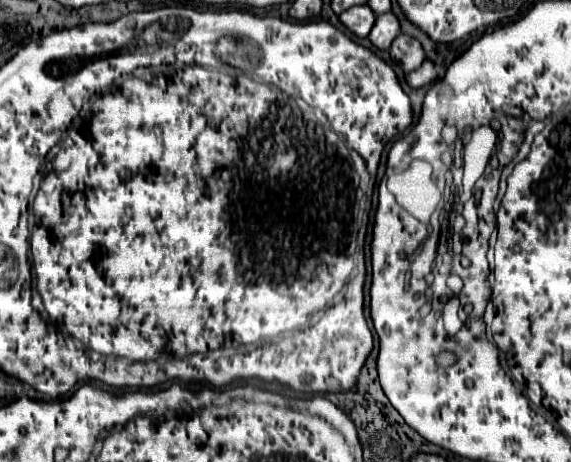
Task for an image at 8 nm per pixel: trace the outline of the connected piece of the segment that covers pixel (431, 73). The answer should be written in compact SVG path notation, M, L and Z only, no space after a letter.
M423 61L423 65L419 67L419 69L415 69L415 71L411 71L409 75L405 75L405 81L407 81L407 85L409 87L413 87L413 89L417 89L417 87L423 87L423 85L429 85L429 83L433 83L435 81L435 77L437 77L437 73L435 73L435 65L431 63L431 61Z

